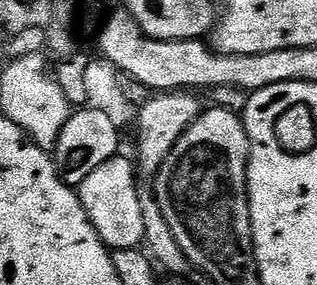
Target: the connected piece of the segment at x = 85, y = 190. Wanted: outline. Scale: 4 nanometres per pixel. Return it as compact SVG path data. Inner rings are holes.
M117 155L102 163L102 167L94 167L90 175L80 186L80 202L102 243L109 250L135 249L144 239L144 220L142 219L142 203L140 202L140 189L136 185L138 169L131 160L124 155Z

